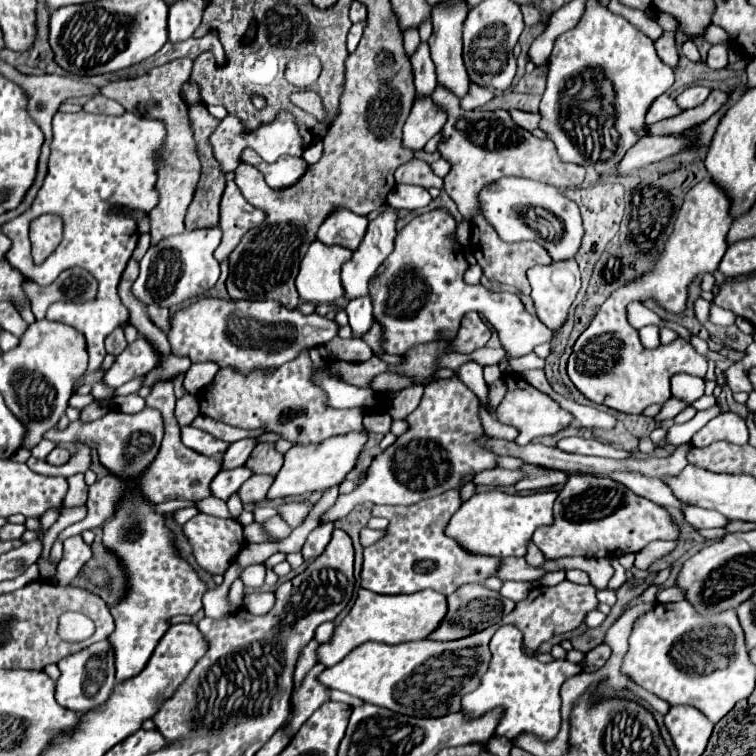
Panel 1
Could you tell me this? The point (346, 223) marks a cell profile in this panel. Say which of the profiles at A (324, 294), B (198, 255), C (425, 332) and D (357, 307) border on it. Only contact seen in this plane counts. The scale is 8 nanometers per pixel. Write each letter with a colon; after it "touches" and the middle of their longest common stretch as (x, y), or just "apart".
A: touches (334, 243)
B: apart
C: apart
D: apart

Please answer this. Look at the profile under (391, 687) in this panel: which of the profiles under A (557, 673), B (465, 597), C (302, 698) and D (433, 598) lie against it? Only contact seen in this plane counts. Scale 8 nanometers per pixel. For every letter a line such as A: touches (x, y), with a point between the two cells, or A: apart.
A: touches (483, 673)
B: touches (463, 637)
C: touches (336, 689)
D: touches (375, 641)

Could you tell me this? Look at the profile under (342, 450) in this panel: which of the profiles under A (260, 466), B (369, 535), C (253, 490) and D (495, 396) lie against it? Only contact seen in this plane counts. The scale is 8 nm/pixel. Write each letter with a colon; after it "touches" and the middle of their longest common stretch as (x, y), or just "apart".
A: touches (281, 465)
B: apart
C: touches (269, 487)
D: apart

